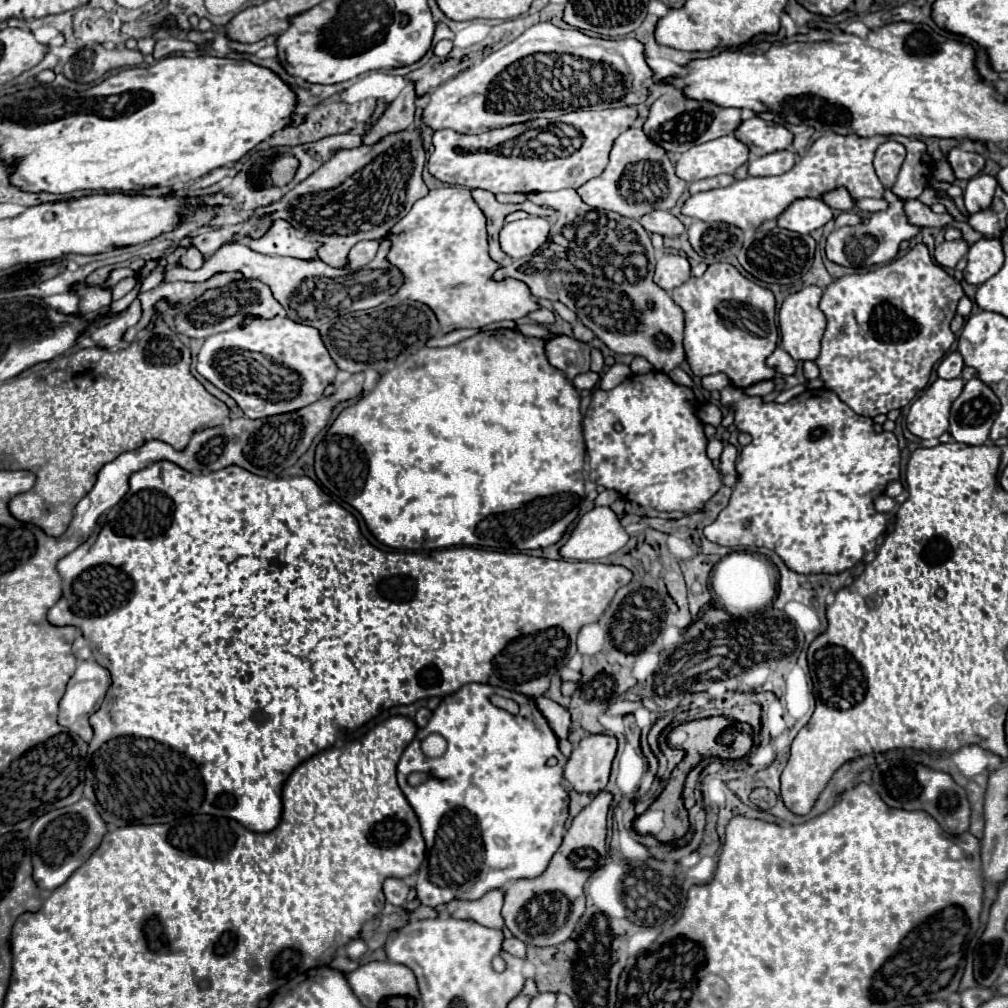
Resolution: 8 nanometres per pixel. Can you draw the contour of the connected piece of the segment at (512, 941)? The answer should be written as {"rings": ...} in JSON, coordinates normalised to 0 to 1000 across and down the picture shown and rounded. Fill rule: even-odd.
{"rings":[[[512,930],[502,932],[498,939],[500,939],[504,945],[508,945],[510,949],[522,949],[522,938],[520,938],[516,932],[512,932]]]}

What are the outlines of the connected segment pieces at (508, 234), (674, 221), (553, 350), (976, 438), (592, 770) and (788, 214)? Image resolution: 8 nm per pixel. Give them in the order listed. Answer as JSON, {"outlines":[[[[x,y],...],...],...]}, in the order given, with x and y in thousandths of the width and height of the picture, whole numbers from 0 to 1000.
{"outlines":[[[[524,215],[518,219],[502,221],[496,229],[496,245],[508,257],[528,253],[546,231],[546,221],[538,215]]],[[[647,209],[635,217],[637,225],[645,231],[653,231],[657,235],[673,235],[679,231],[679,223],[665,209]]],[[[556,332],[554,336],[546,336],[542,340],[542,350],[544,350],[544,358],[552,366],[560,368],[563,376],[569,376],[571,372],[585,366],[585,344],[562,332]]],[[[970,374],[958,378],[956,388],[944,400],[942,432],[950,439],[976,441],[982,424],[992,408],[992,398],[986,388]]],[[[581,729],[567,745],[560,761],[560,773],[563,773],[573,787],[599,785],[611,743],[611,731],[607,729]]],[[[792,197],[788,199],[770,219],[772,225],[790,229],[790,231],[806,231],[808,227],[817,225],[827,217],[825,207],[813,197]]]]}

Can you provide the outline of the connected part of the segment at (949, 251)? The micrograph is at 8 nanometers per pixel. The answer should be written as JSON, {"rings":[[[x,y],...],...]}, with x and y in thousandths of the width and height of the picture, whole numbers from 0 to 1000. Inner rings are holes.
{"rings":[[[937,239],[927,247],[927,257],[935,265],[946,267],[948,261],[960,251],[960,241],[954,239]]]}

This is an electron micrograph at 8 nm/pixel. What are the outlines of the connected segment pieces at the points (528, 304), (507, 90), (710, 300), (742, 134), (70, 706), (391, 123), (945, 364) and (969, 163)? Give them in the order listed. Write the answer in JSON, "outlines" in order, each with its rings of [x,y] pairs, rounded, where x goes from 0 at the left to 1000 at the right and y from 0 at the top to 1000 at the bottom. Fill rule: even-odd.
{"outlines":[[[[462,186],[427,189],[387,227],[385,235],[389,237],[385,259],[401,273],[395,295],[423,301],[433,311],[438,330],[456,324],[478,326],[502,316],[512,318],[534,307],[532,297],[528,297],[520,281],[512,277],[502,277],[498,281],[488,279],[494,261],[484,253],[482,215],[472,199],[468,199],[468,191]]],[[[534,23],[518,33],[496,51],[484,55],[474,64],[448,76],[429,90],[429,98],[421,108],[421,122],[429,128],[450,128],[454,132],[478,132],[510,122],[520,122],[536,116],[556,116],[571,108],[611,108],[631,106],[643,98],[641,84],[649,72],[639,61],[639,45],[627,37],[613,41],[583,37],[571,29],[556,29],[548,23]]],[[[708,261],[700,267],[696,275],[685,275],[679,283],[667,289],[669,301],[679,309],[679,348],[681,358],[690,374],[700,374],[706,370],[718,370],[728,384],[744,384],[752,378],[768,376],[770,368],[760,362],[760,356],[768,350],[774,338],[774,324],[770,320],[770,295],[764,287],[754,285],[740,275],[736,275],[730,265],[722,261]]],[[[754,116],[738,120],[730,128],[728,136],[742,144],[746,156],[756,156],[762,152],[770,152],[774,148],[782,148],[788,140],[788,134],[778,124],[758,120]]],[[[93,654],[79,656],[60,695],[58,717],[75,727],[79,733],[89,735],[91,719],[87,711],[99,703],[107,682],[109,668],[103,662],[99,662]]],[[[405,82],[399,92],[389,100],[389,104],[381,110],[381,114],[367,126],[367,130],[359,136],[361,144],[371,144],[385,132],[393,132],[399,128],[405,128],[411,118],[411,84]]],[[[940,350],[931,364],[931,374],[933,376],[950,376],[954,370],[954,364],[956,364],[956,358],[954,358],[952,350]]],[[[948,146],[948,148],[944,148],[940,152],[940,160],[942,160],[942,164],[946,168],[946,174],[950,178],[964,178],[964,176],[968,176],[968,174],[972,174],[976,170],[976,164],[978,164],[974,154],[956,150],[952,146]]]]}

